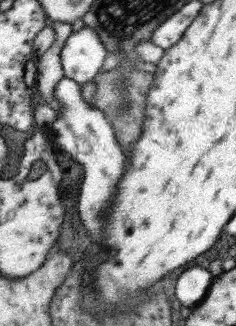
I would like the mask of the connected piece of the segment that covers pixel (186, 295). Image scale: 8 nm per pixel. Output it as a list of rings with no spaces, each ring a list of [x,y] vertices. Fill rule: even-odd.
[[[191,266],[178,277],[174,295],[183,305],[193,308],[207,295],[213,282],[214,275],[209,268]]]

